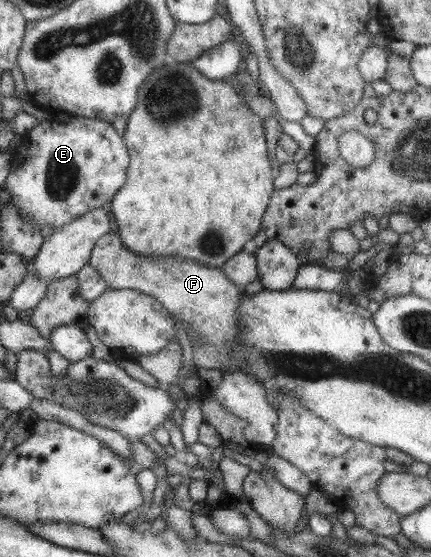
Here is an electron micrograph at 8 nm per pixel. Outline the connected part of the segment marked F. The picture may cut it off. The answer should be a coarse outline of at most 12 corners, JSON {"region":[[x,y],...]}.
{"region":[[112,231],[88,264],[189,325],[196,368],[229,365],[241,289],[220,268],[131,253]]}

